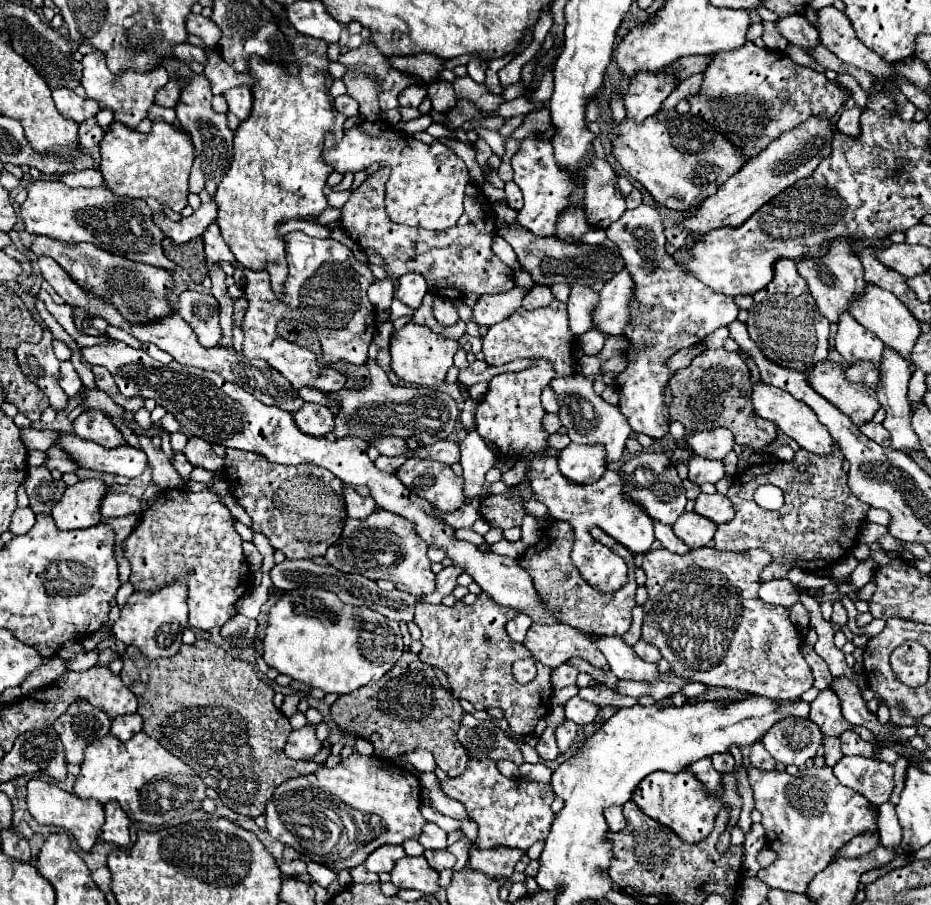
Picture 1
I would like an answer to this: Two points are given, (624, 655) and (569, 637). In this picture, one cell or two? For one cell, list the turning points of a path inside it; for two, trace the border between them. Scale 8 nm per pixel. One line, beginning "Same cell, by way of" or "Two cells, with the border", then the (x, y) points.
Two cells, with the border (594, 636), (596, 648), (606, 657), (607, 663), (610, 665), (610, 671)

